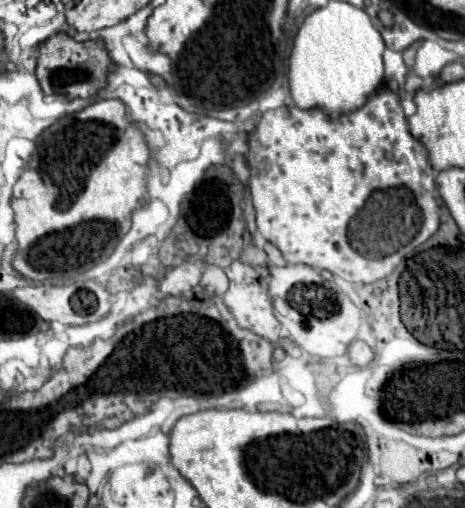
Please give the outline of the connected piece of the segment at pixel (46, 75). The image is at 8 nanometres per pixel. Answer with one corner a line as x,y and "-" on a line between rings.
57,33
41,43
35,77
39,79
39,85
47,95
59,93
67,99
93,97
99,89
105,87
105,77
109,67
111,67
111,61
109,61
107,49
103,47
103,41
79,43
65,33

